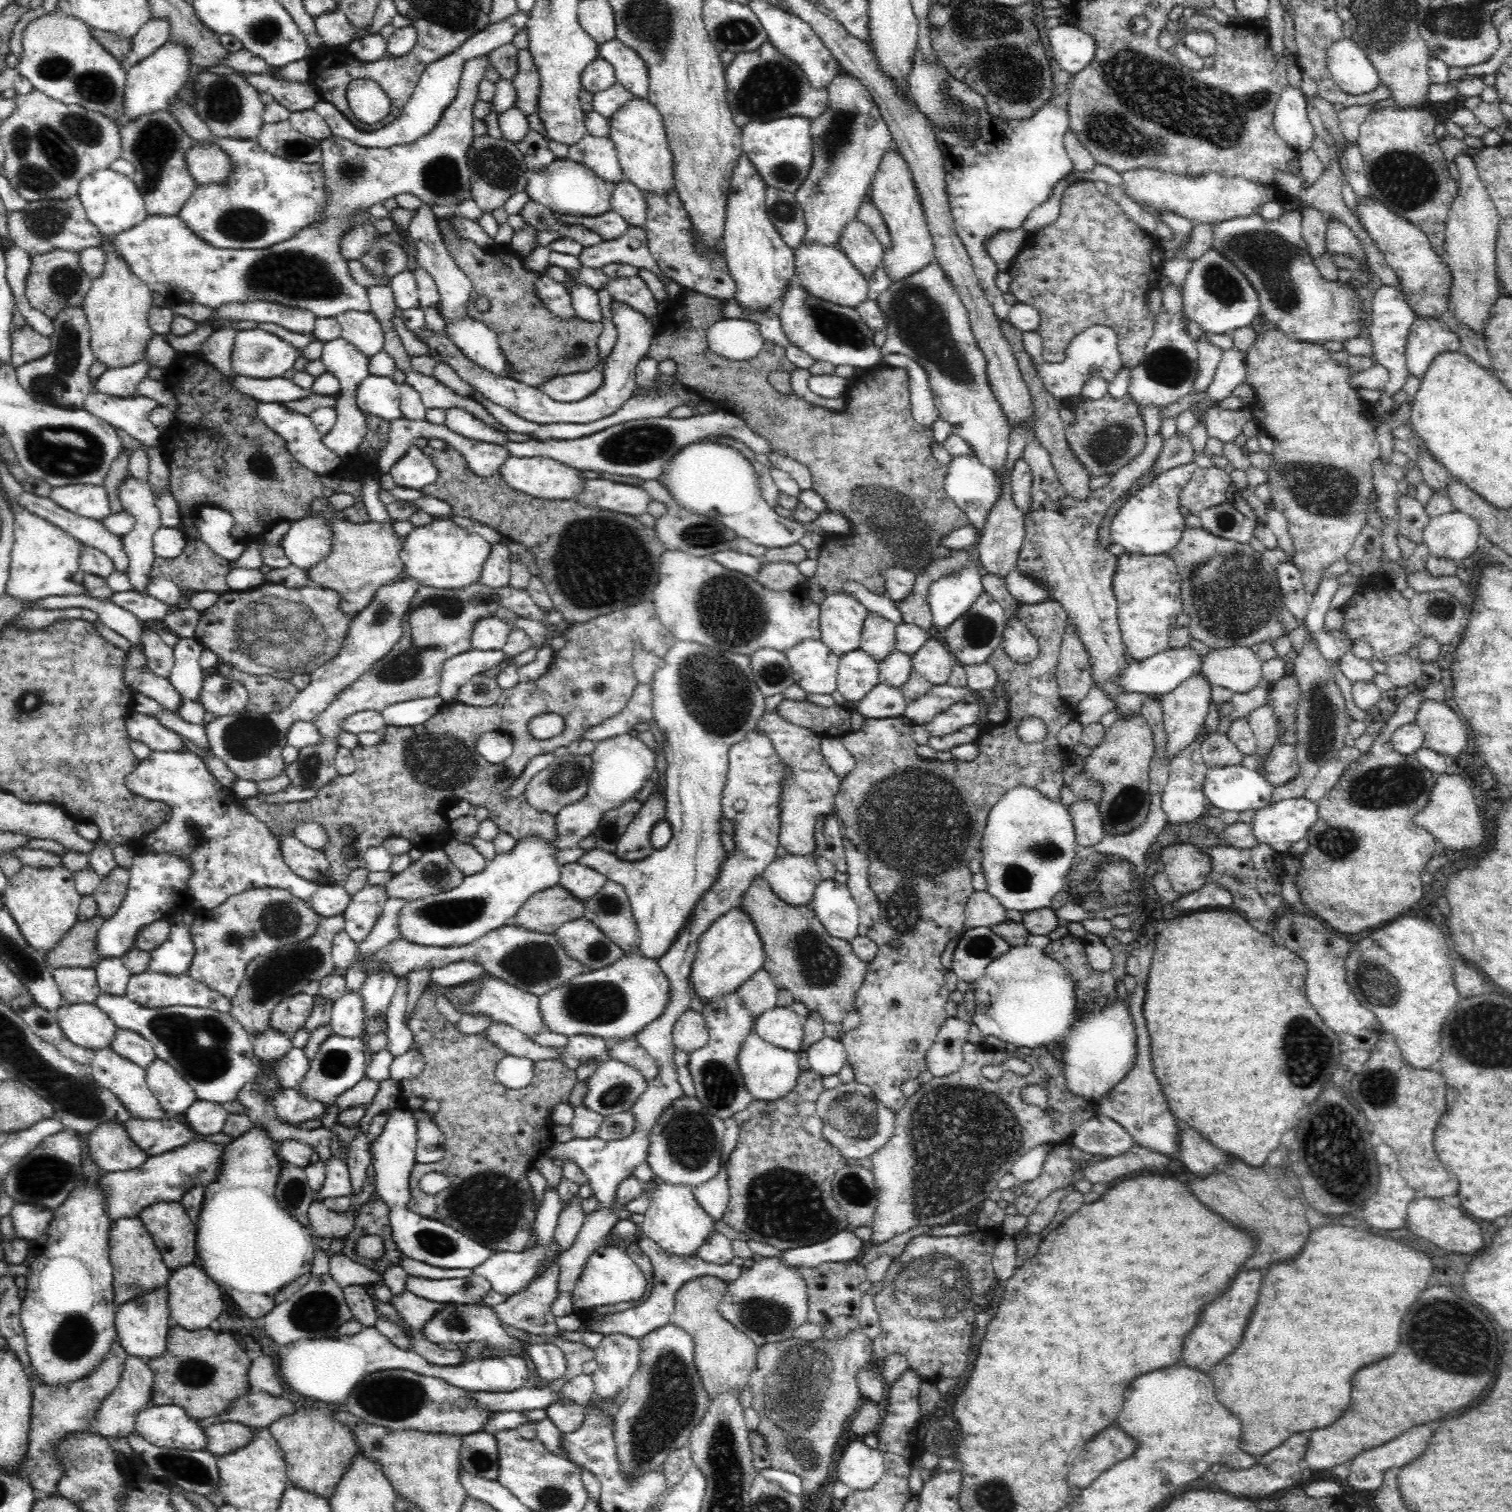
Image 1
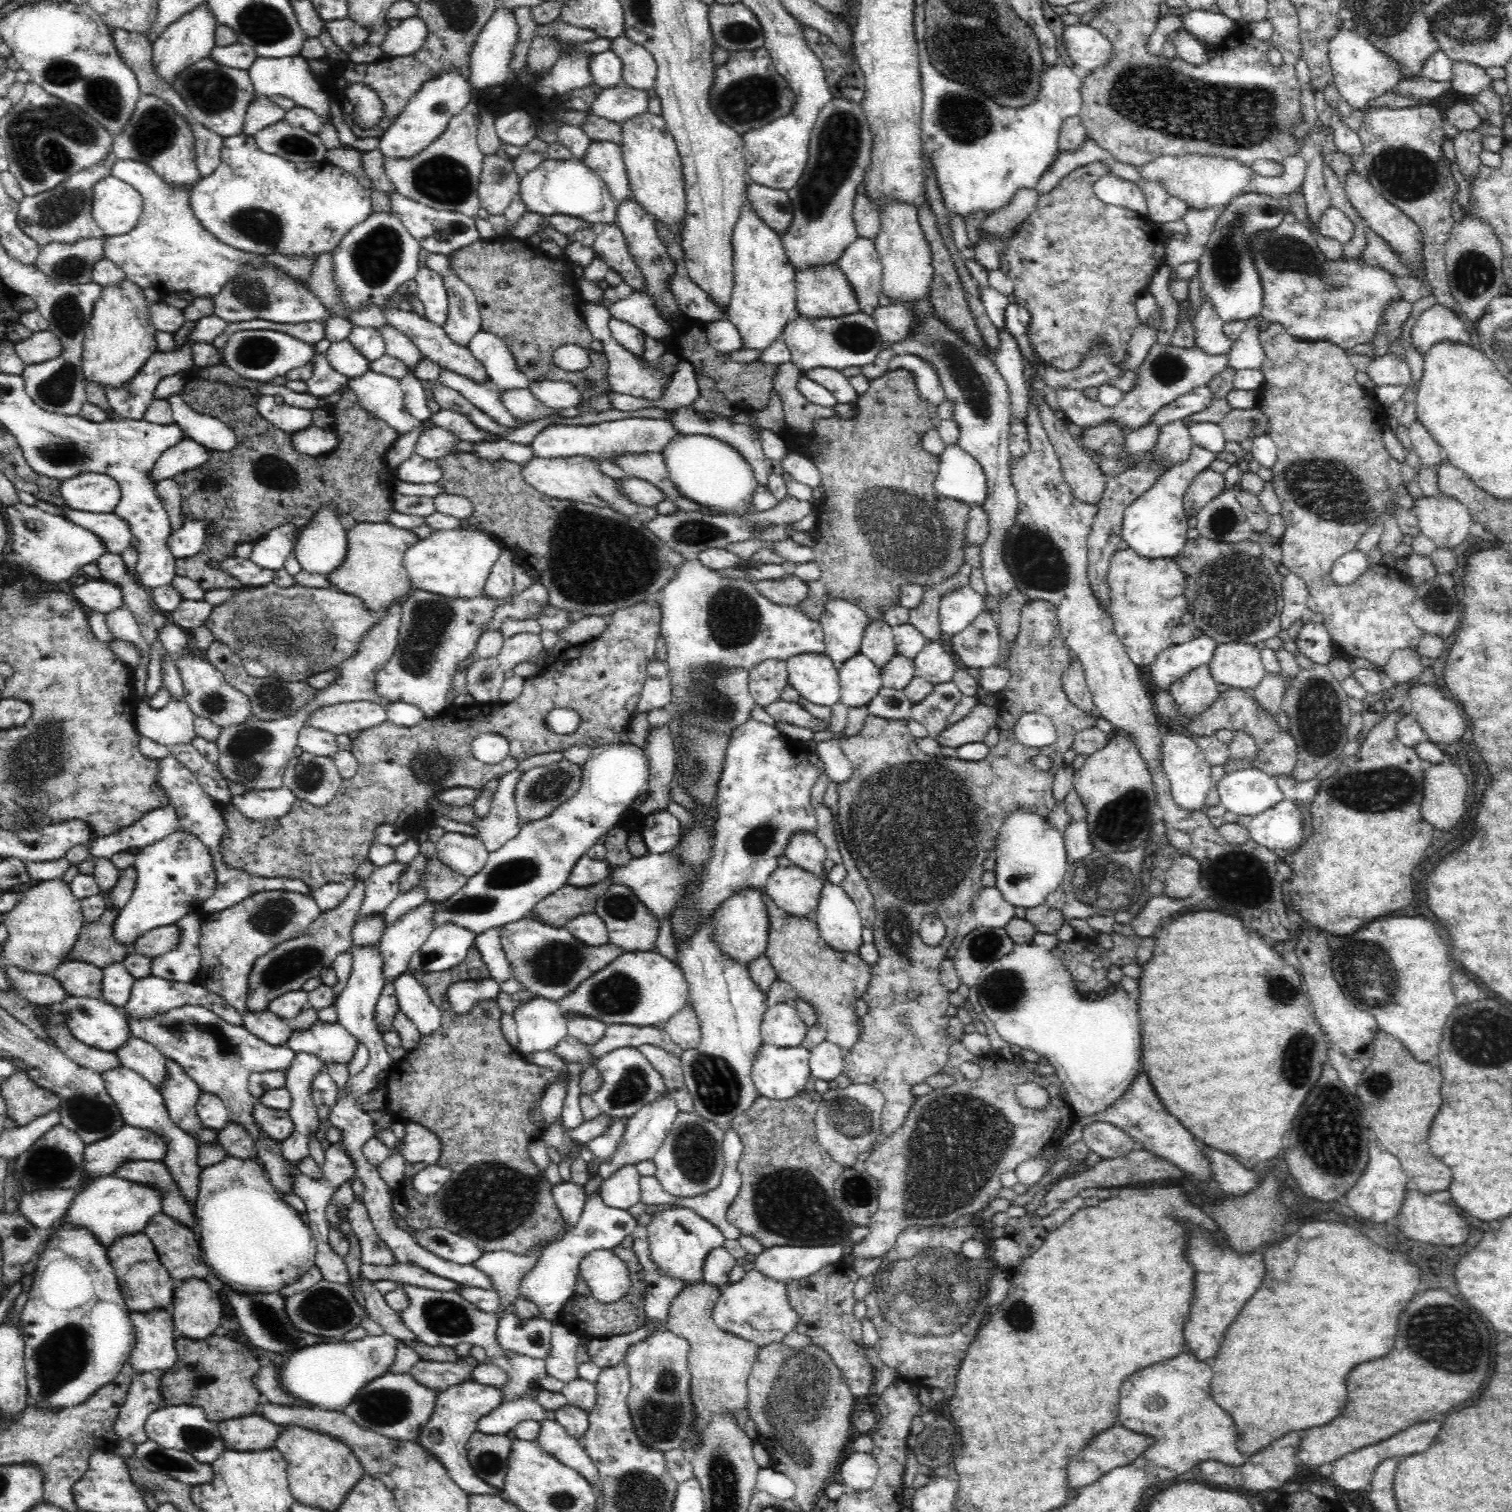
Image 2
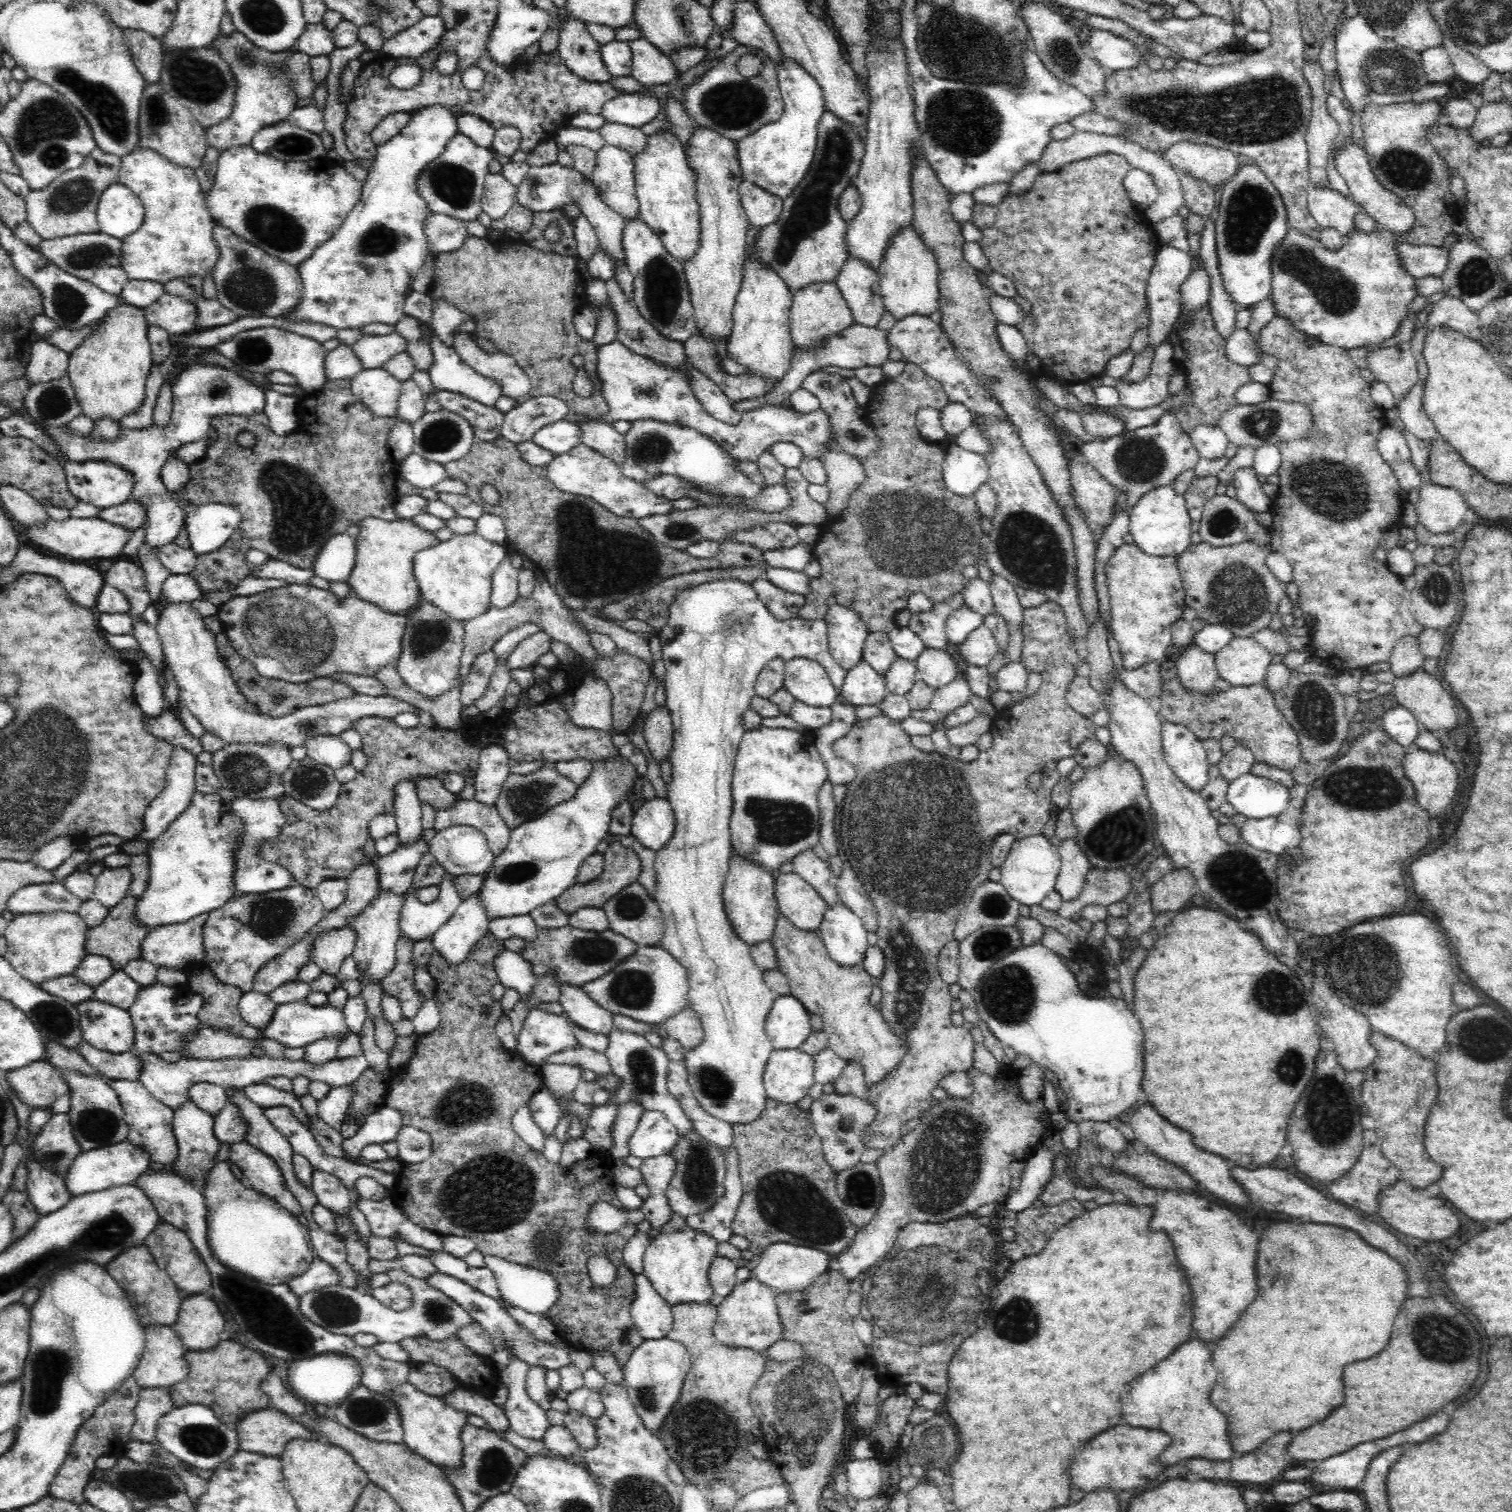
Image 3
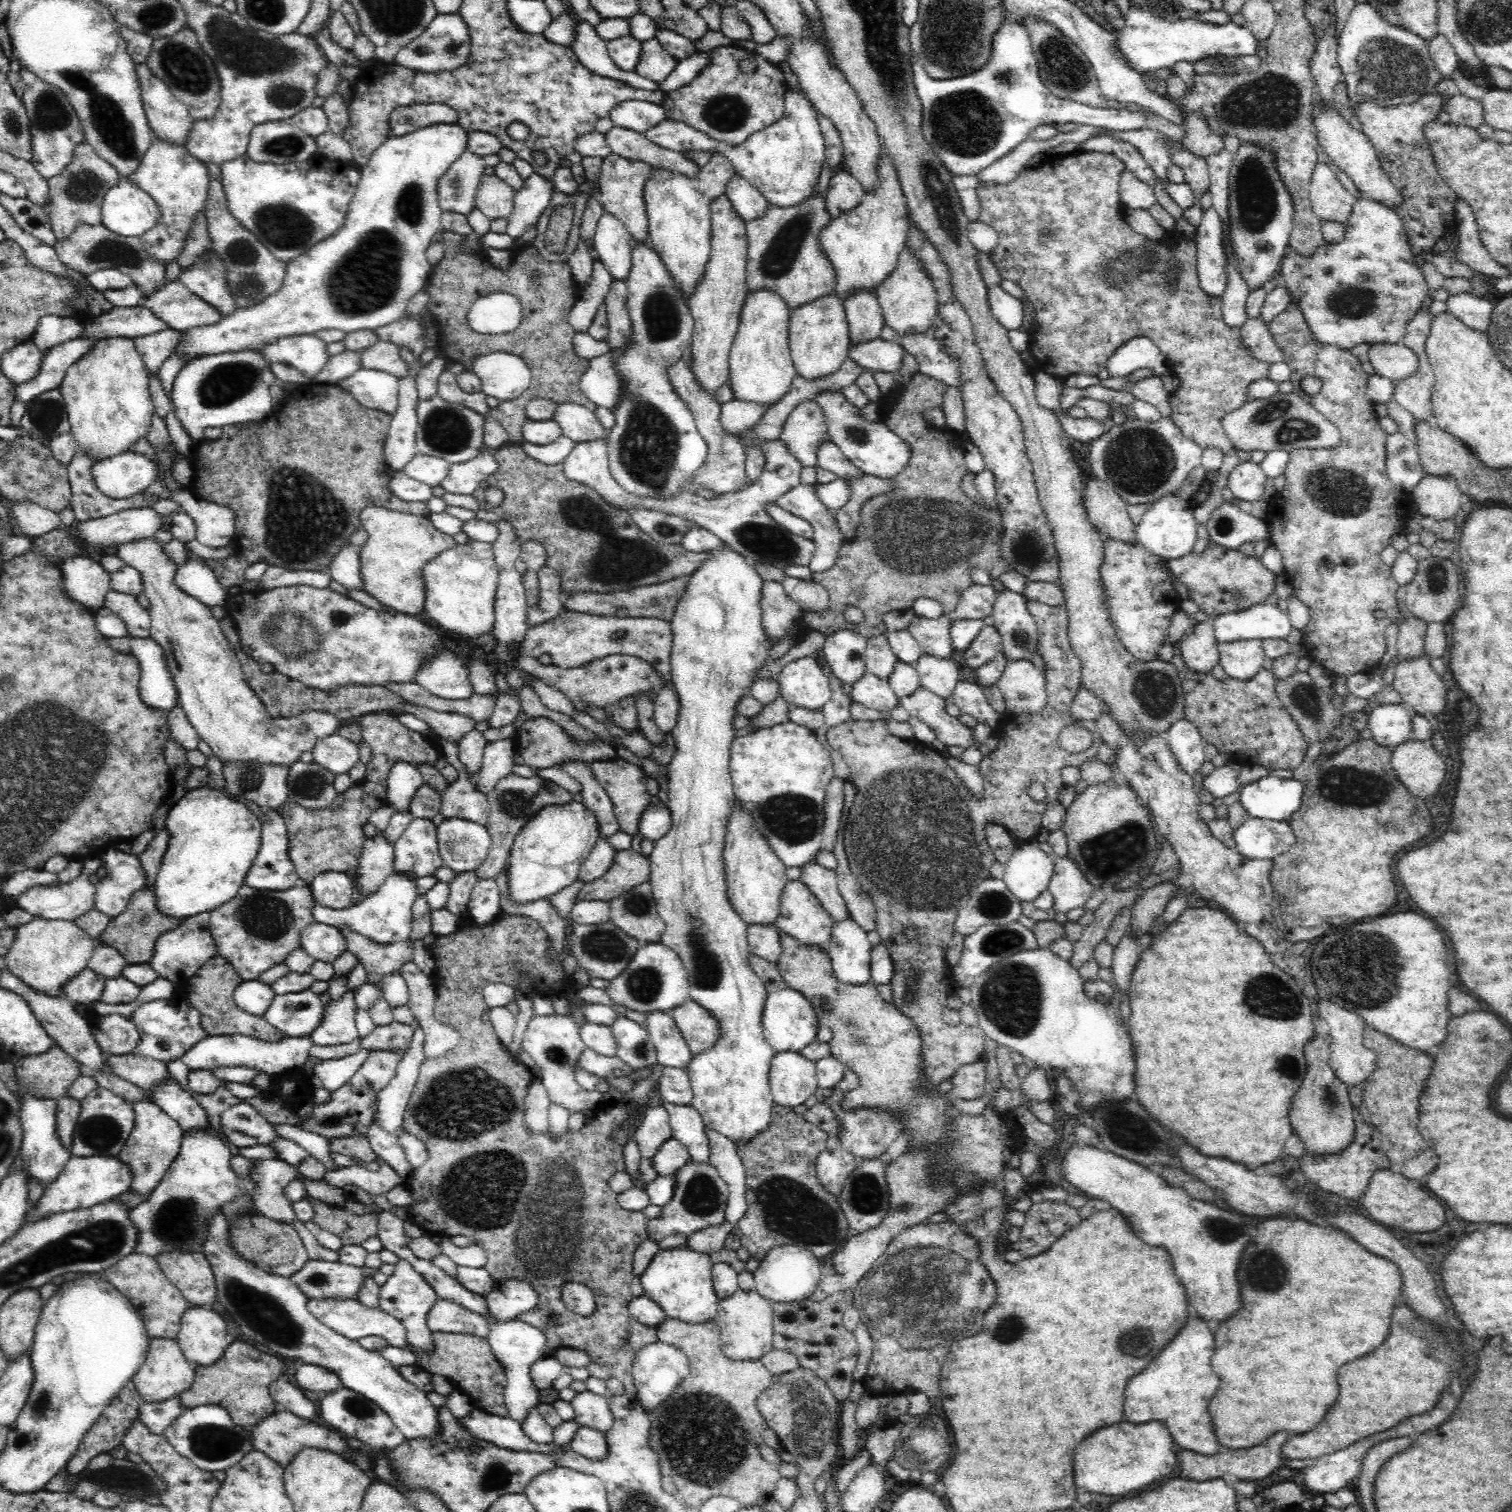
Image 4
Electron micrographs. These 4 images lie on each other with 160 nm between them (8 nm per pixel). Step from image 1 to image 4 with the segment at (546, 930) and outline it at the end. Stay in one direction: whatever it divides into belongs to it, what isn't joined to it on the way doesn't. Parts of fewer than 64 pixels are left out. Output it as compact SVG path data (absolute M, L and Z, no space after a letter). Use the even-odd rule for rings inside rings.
M632 850L618 851L610 870L600 878L586 883L577 896L578 901L611 901L627 890L650 878L649 858Z

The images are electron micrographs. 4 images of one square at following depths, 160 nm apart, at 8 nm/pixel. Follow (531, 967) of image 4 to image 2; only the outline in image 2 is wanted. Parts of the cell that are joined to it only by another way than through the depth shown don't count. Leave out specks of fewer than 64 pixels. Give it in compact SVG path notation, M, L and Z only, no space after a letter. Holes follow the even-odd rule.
M472 946L467 957L453 969L440 972L412 972L412 976L416 978L419 984L425 986L426 992L431 998L431 1001L439 1008L439 1012L441 1013L441 1024L440 1027L438 1027L438 1030L435 1030L429 1035L423 1035L419 1040L419 1043L415 1045L412 1050L407 1051L406 1056L404 1056L404 1058L400 1061L394 1063L389 1069L388 1076L384 1081L384 1088L386 1089L386 1110L392 1113L396 1118L396 1121L399 1121L400 1123L406 1124L406 1122L408 1122L420 1124L424 1126L424 1128L430 1130L430 1132L433 1132L440 1141L440 1156L436 1158L436 1162L434 1162L434 1164L441 1166L442 1168L450 1168L450 1170L452 1170L452 1176L450 1176L450 1180L448 1180L448 1182L444 1182L444 1184L442 1184L442 1188L440 1188L440 1190L436 1190L434 1194L424 1196L413 1187L413 1178L417 1172L426 1168L428 1164L425 1164L425 1162L423 1164L416 1165L406 1164L404 1180L400 1184L400 1192L406 1201L406 1205L408 1205L408 1210L406 1210L406 1222L409 1222L409 1224L413 1225L418 1231L422 1231L428 1227L444 1227L444 1229L452 1231L454 1234L459 1234L464 1238L469 1238L475 1245L478 1245L478 1250L481 1250L482 1253L508 1251L511 1254L516 1254L517 1256L520 1256L520 1254L528 1254L528 1251L536 1251L537 1254L538 1251L542 1253L542 1250L544 1250L544 1248L546 1248L550 1243L554 1242L554 1240L562 1239L563 1236L566 1236L566 1233L570 1230L570 1226L560 1214L558 1205L553 1197L552 1187L554 1184L550 1184L550 1182L547 1181L547 1178L543 1176L544 1171L541 1171L535 1165L535 1162L529 1155L528 1146L530 1138L533 1138L533 1135L538 1133L538 1129L536 1129L536 1125L530 1121L530 1117L528 1117L528 1110L530 1110L530 1108L534 1108L534 1106L538 1106L543 1094L545 1093L546 1086L549 1086L552 1082L560 1082L564 1079L566 1079L567 1084L566 1076L568 1073L565 1069L554 1071L552 1069L546 1069L546 1067L537 1066L532 1062L527 1062L524 1056L520 1054L519 1048L515 1048L508 1044L508 1041L506 1041L506 1039L502 1036L501 1031L501 1018L503 1012L500 1010L498 1003L494 998L478 1000L474 1006L470 1006L470 1010L468 1010L466 1014L458 1014L452 1008L447 995L447 990L450 986L452 986L452 984L456 984L460 981L480 982L480 980L492 979L489 968L485 962L483 962L483 958L481 958L481 954L475 946ZM631 1235L624 1236L620 1244L616 1244L612 1249L612 1253L622 1259L626 1264L628 1275L632 1284L630 1291L622 1296L620 1301L614 1303L600 1303L592 1297L591 1291L588 1289L586 1282L580 1275L580 1270L576 1274L576 1285L574 1295L567 1299L566 1304L560 1312L558 1324L574 1334L582 1338L590 1338L596 1340L605 1339L625 1339L628 1334L635 1332L640 1326L645 1324L647 1320L645 1311L646 1284L645 1275L637 1256L632 1250L633 1240Z

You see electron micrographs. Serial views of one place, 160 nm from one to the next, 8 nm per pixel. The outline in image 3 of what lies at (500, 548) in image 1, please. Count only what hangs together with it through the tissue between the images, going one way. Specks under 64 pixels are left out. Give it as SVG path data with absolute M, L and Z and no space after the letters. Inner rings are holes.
M506 554L495 568L491 585L491 606L504 610L512 606L519 596L518 571L512 565L511 557Z

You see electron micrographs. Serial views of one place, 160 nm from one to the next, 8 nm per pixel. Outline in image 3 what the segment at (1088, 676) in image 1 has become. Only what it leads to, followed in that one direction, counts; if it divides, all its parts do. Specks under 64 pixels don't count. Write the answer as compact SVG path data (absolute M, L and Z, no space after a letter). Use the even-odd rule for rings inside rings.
M1076 675L1071 680L1065 699L1076 713L1084 715L1084 717L1089 719L1102 706L1100 696L1092 688L1088 679L1079 675Z

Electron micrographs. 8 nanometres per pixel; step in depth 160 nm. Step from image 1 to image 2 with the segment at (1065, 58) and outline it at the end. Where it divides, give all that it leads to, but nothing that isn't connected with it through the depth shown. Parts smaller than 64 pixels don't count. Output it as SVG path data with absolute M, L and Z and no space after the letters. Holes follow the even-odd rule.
M1089 24L1068 25L1063 37L1074 62L1071 69L1080 79L1113 58L1113 50L1106 36Z

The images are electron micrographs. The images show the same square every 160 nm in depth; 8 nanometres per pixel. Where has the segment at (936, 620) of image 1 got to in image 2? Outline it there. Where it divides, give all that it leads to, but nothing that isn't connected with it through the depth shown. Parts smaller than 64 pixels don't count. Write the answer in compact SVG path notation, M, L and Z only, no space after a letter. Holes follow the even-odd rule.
M970 586L954 589L939 602L941 632L958 634L983 611L983 607L984 599Z

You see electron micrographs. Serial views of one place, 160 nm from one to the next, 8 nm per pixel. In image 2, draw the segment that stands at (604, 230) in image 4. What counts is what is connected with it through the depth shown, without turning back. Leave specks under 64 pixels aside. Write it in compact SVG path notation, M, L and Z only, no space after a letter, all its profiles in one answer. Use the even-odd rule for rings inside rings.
M544 159L519 180L518 195L530 212L543 214L545 217L566 214L590 224L616 225L617 222L617 204L606 183L578 159ZM632 288L632 293L612 304L612 318L638 328L645 336L654 339L664 339L674 335L673 329L655 311L653 300L646 297L643 291Z

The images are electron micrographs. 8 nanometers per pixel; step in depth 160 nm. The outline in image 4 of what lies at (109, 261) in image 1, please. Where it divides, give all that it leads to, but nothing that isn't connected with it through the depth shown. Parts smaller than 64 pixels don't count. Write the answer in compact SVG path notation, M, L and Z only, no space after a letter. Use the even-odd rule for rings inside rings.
M128 338L100 339L98 346L68 368L58 391L66 403L69 434L77 443L77 451L92 459L92 465L105 458L132 451L132 446L150 434L151 416L155 406L149 391L150 377L135 344Z

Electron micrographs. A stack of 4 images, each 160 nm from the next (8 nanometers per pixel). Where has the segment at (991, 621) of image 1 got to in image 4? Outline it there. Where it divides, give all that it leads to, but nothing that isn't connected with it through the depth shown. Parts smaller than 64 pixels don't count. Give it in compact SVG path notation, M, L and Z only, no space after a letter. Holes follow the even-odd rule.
M986 624L965 650L963 662L970 668L976 669L990 662L1000 650L1001 634L993 624Z

